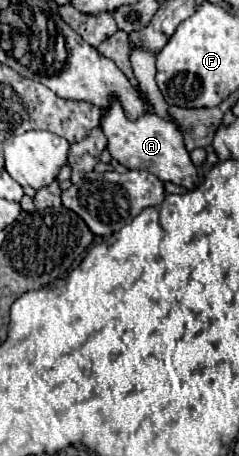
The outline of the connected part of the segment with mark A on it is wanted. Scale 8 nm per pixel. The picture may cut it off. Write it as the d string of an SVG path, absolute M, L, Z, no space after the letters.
M114 103L104 119L102 119L102 131L108 139L108 151L110 155L122 163L128 169L146 169L154 173L162 181L172 181L176 185L182 185L186 189L196 189L200 185L198 171L194 163L190 161L190 155L184 147L184 139L180 129L166 119L160 119L154 113L146 113L138 121L130 121L124 115L124 109L120 103Z

